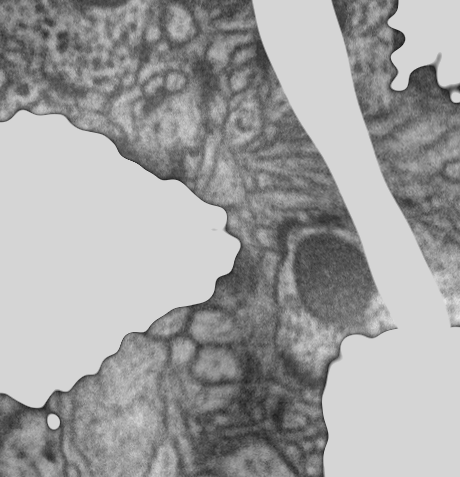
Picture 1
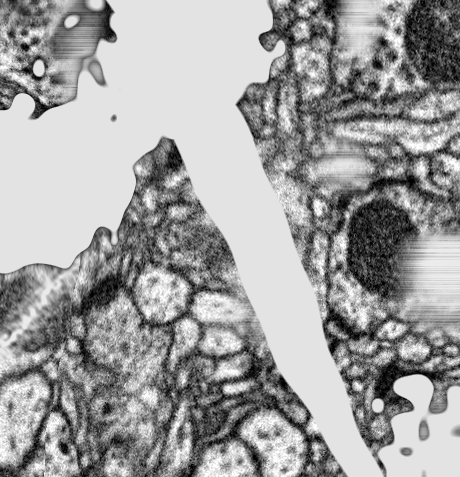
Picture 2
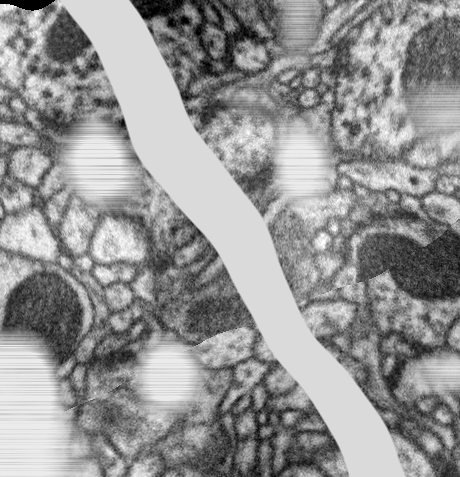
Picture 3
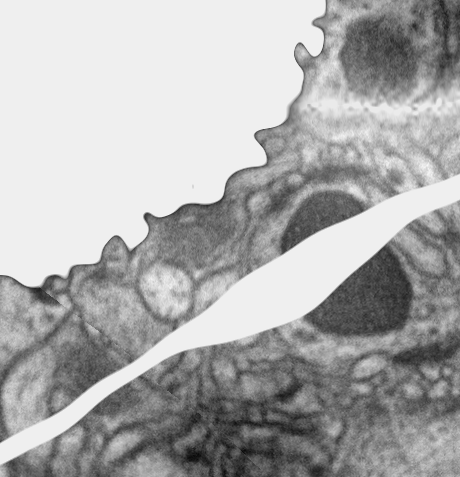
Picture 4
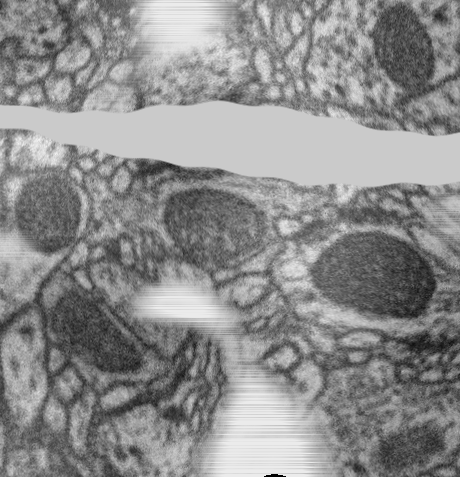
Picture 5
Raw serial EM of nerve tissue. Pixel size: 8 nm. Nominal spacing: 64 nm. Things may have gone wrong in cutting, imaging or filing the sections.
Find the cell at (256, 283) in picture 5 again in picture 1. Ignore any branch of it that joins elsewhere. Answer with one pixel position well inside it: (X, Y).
(207, 326)

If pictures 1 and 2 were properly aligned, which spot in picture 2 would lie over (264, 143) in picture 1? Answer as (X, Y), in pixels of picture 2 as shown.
(338, 103)

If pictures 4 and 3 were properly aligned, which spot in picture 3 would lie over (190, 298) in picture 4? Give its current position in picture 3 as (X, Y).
(255, 347)

